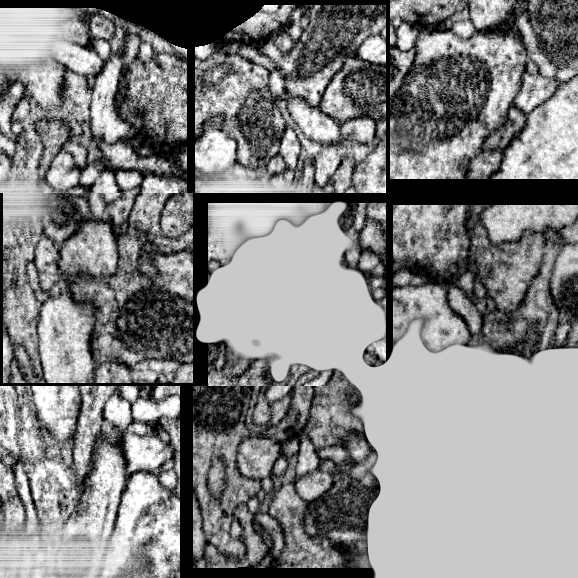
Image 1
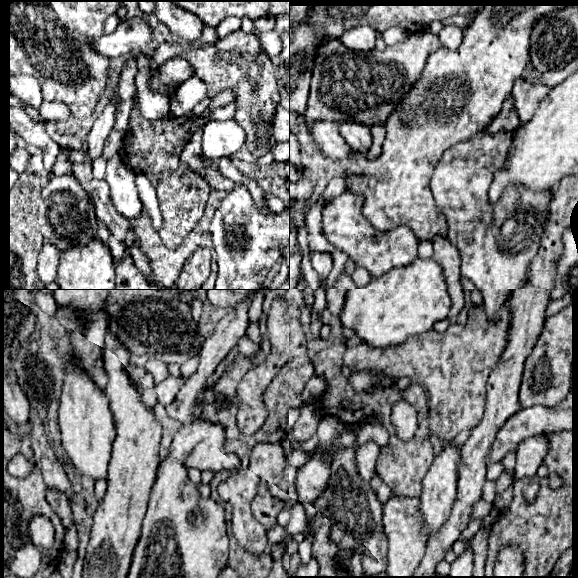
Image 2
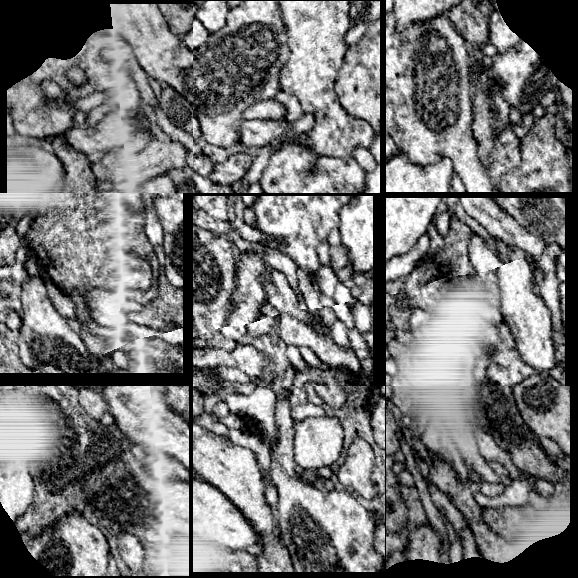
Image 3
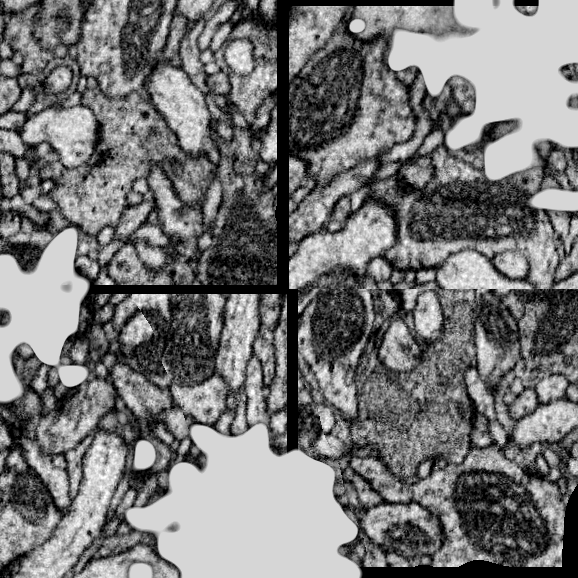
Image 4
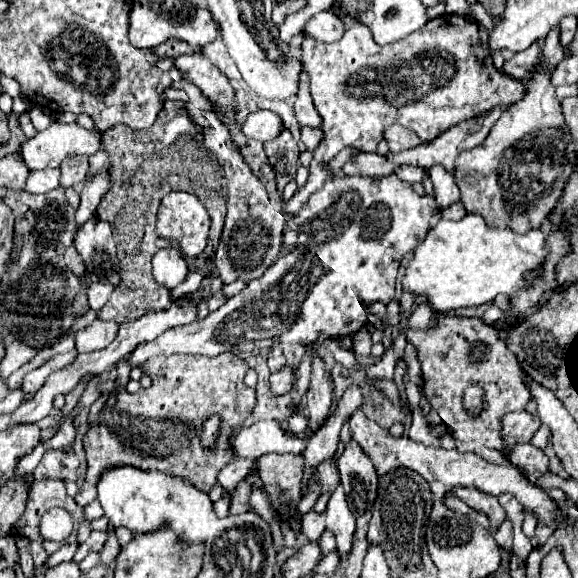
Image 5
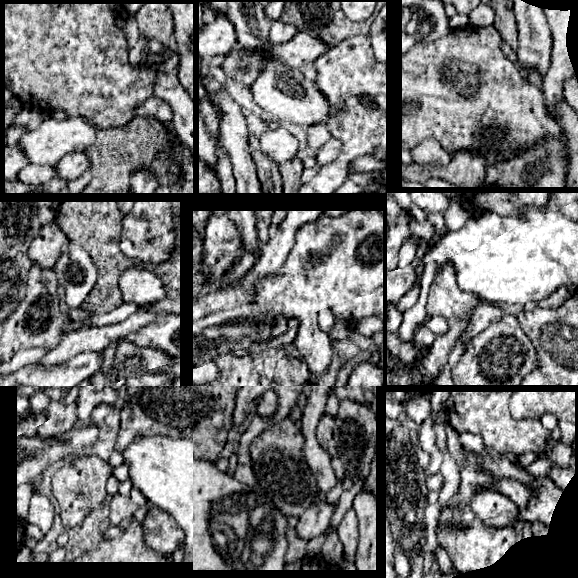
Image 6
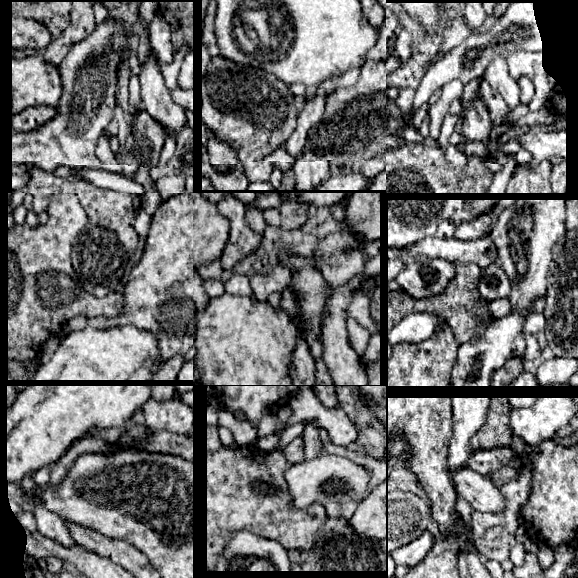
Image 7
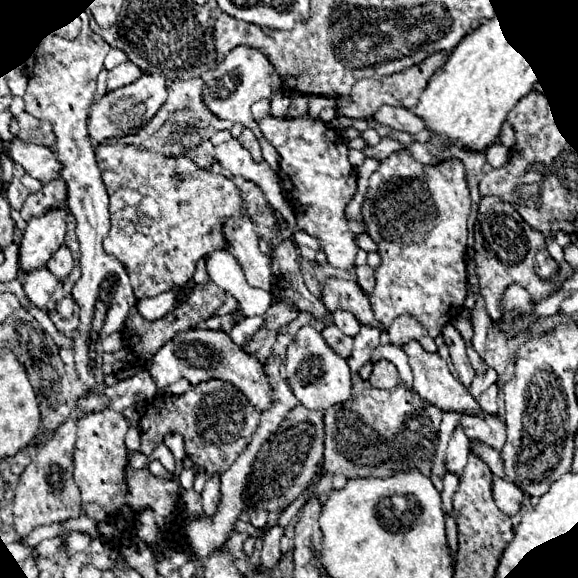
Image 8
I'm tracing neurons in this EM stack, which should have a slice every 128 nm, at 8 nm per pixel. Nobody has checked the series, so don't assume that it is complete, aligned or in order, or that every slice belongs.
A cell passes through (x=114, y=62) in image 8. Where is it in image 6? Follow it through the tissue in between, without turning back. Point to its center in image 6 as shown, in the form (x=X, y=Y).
(x=280, y=33)

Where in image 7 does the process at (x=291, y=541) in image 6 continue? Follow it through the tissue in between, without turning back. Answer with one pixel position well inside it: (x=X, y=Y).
(x=209, y=37)

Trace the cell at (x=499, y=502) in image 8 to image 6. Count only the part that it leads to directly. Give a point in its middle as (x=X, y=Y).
(x=348, y=534)

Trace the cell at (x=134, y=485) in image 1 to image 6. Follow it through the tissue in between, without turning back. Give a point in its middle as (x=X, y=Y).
(x=161, y=535)

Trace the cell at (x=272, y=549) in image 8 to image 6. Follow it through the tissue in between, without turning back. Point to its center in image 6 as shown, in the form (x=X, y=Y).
(x=121, y=507)

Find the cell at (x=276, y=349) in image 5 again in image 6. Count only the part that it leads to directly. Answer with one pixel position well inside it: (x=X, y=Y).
(x=291, y=374)

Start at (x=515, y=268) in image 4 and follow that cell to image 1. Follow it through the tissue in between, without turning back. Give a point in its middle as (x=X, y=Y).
(x=377, y=51)

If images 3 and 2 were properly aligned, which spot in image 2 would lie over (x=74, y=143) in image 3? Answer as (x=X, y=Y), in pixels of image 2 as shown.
(x=201, y=34)

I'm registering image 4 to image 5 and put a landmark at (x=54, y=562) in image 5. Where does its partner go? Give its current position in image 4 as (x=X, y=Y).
(x=241, y=23)

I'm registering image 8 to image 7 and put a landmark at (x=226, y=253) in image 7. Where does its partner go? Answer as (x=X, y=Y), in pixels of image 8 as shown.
(x=370, y=296)

